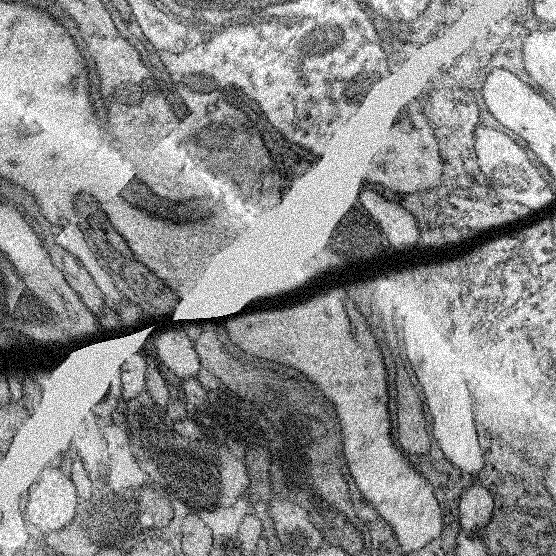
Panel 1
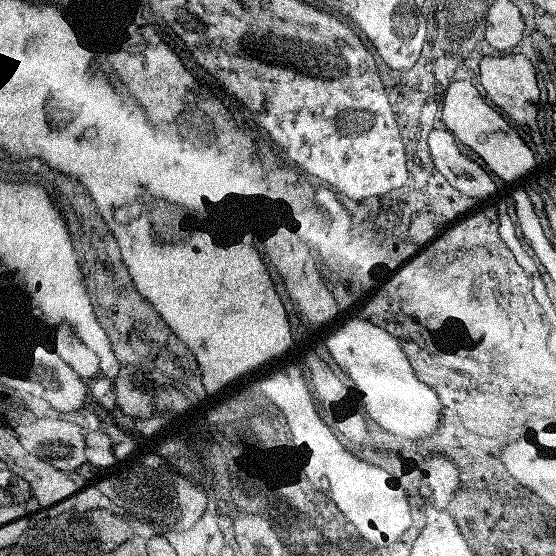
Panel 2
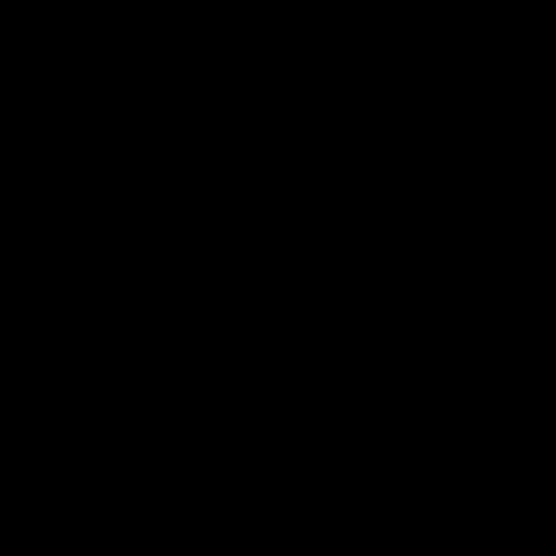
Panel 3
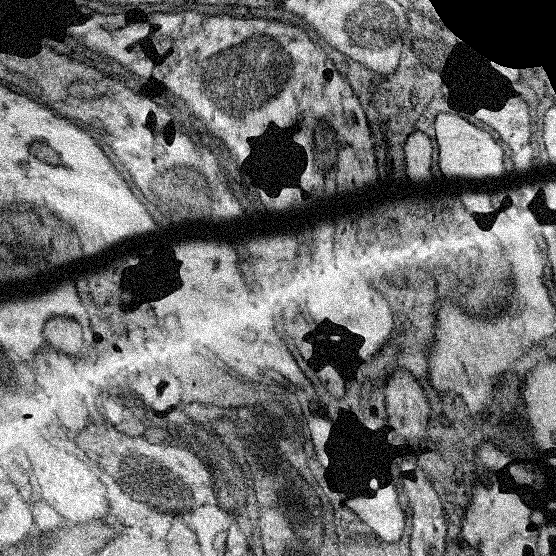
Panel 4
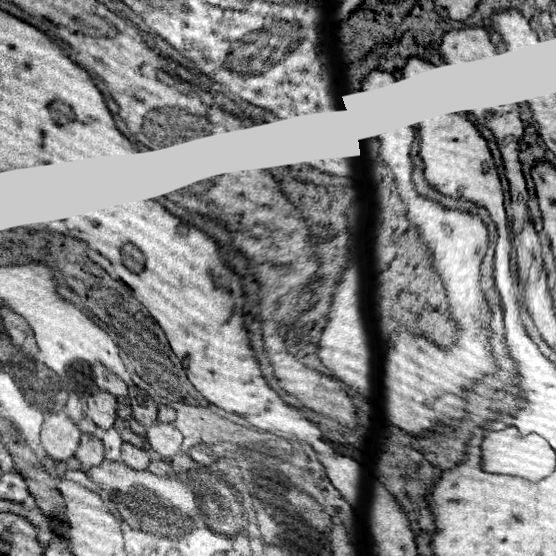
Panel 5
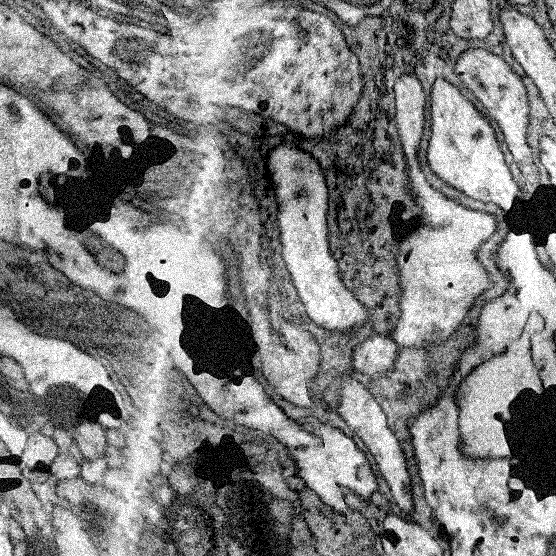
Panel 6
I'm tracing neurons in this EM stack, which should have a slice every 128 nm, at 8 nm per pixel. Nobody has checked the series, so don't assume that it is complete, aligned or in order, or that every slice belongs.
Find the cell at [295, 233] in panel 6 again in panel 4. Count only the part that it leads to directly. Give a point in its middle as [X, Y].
[357, 324]

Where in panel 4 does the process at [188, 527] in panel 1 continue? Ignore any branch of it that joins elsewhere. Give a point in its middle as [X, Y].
[183, 541]

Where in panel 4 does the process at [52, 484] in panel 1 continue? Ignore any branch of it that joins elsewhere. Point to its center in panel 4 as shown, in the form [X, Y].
[5, 515]

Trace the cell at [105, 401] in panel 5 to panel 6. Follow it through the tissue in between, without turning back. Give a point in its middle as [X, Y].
[89, 436]

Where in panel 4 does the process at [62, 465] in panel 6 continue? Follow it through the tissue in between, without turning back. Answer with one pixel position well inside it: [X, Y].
[73, 408]

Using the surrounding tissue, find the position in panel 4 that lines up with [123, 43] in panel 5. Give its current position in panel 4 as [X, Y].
[98, 98]

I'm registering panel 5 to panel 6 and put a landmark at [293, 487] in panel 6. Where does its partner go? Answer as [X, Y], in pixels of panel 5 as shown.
[316, 487]

